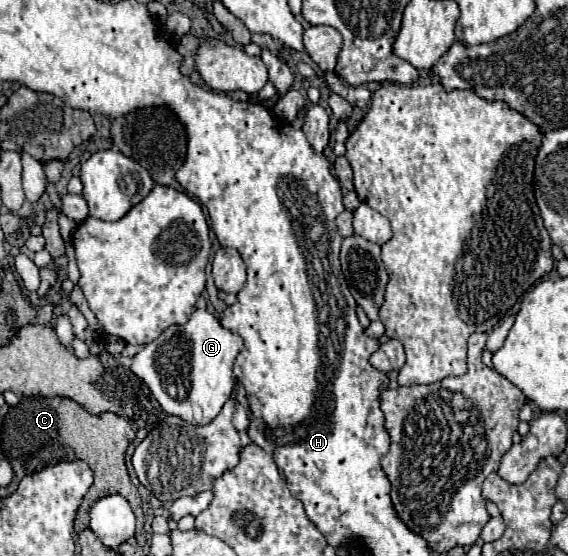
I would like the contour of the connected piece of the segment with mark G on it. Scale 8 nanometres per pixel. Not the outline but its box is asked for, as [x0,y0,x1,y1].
[131,310,243,424]

